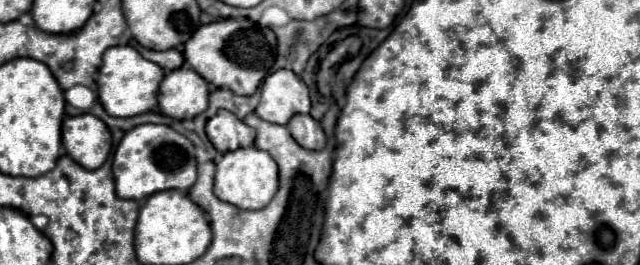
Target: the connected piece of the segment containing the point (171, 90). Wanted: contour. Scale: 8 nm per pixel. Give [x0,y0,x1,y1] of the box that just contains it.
[159,66,207,120]

